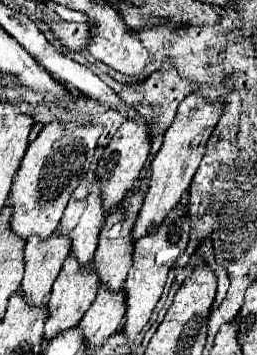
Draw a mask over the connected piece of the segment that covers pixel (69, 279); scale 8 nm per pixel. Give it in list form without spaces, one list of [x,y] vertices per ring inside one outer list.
[[[72,253],[66,257],[66,261],[62,265],[62,271],[52,285],[52,291],[50,291],[52,297],[48,299],[50,317],[48,317],[46,327],[44,327],[44,337],[46,339],[52,339],[56,333],[76,325],[76,321],[80,321],[80,317],[84,317],[84,313],[88,311],[90,303],[94,301],[94,297],[98,293],[98,283],[100,283],[100,279],[92,273],[92,261],[88,265],[84,265],[84,269],[80,269],[80,263],[72,257]]]

